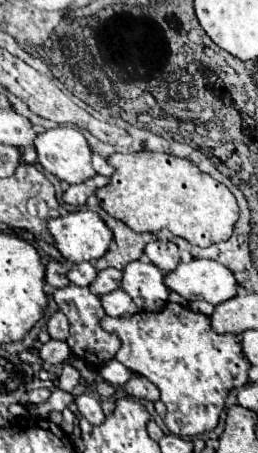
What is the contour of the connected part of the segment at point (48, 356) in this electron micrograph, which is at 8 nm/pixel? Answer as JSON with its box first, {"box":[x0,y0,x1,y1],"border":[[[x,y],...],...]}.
{"box":[40,339,70,363],"border":[[[50,339],[48,343],[44,343],[40,347],[40,359],[46,363],[62,363],[70,357],[70,347],[66,345],[66,341],[58,341],[58,339]]]}

